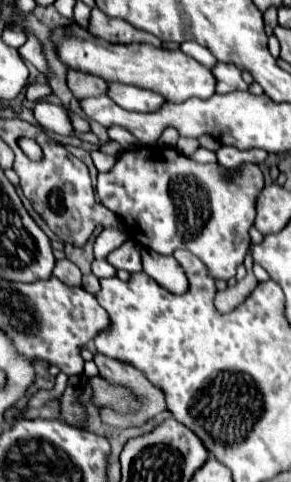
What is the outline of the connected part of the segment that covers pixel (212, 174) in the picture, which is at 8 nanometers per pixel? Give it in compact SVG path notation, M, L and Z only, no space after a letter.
M155 145L123 151L111 171L97 175L95 189L101 203L123 219L129 239L161 255L173 255L177 249L187 249L207 265L215 279L227 281L235 277L237 265L243 263L245 253L251 247L249 227L255 221L255 201L263 189L263 173L255 163L243 163L231 171L219 163L201 165L173 147Z

